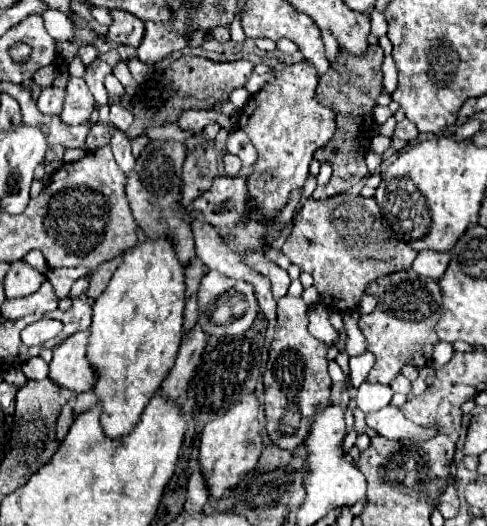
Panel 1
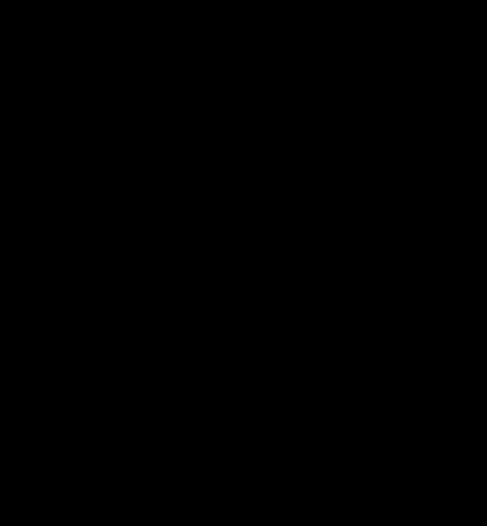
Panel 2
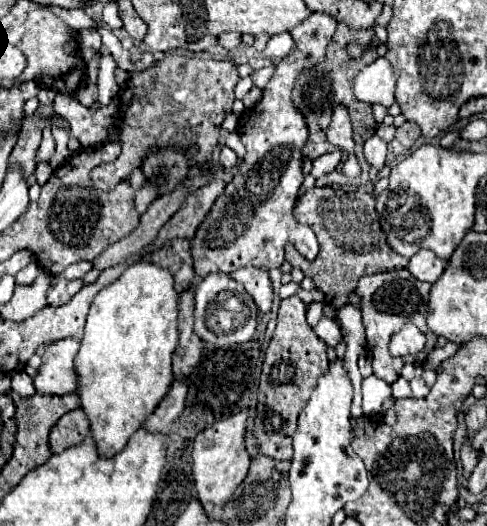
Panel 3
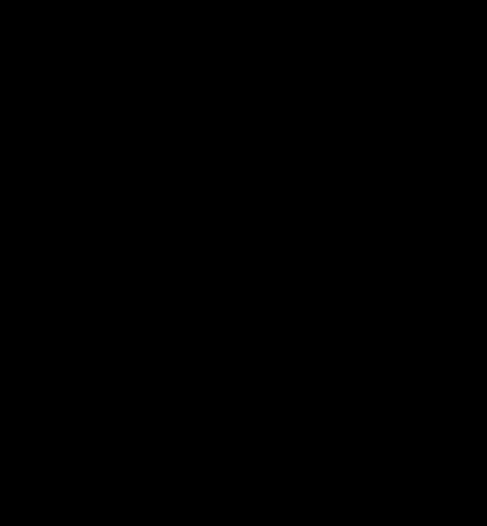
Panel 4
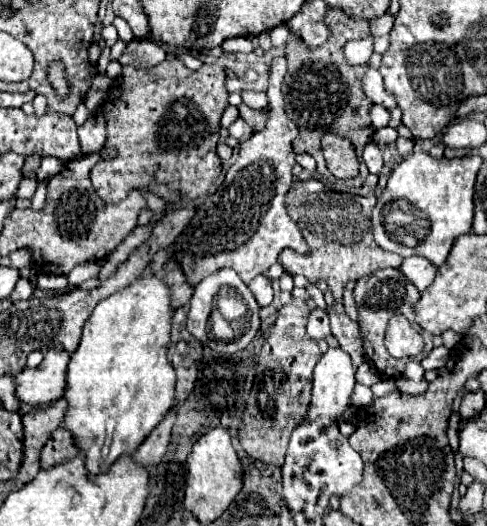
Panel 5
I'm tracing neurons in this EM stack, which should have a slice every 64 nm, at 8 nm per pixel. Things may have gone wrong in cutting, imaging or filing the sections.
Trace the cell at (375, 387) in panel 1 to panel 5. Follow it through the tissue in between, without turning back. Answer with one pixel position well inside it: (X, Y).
(367, 374)

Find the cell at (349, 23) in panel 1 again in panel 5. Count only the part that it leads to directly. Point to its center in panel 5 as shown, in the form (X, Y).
(361, 1)

